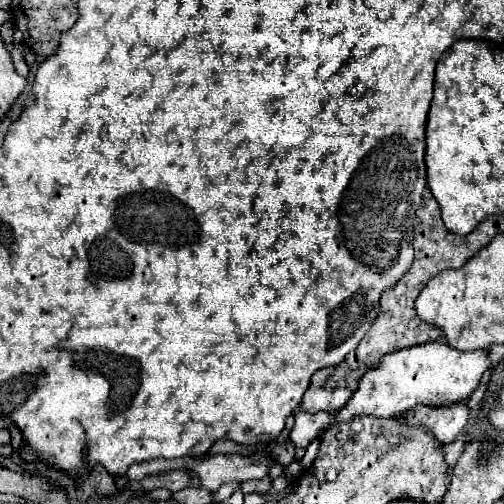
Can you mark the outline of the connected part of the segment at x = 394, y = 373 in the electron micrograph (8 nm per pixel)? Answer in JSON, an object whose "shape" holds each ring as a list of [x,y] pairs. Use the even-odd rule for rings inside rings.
{"shape":[[[424,343],[384,355],[378,367],[366,371],[348,403],[334,413],[332,425],[348,423],[356,417],[396,417],[416,405],[448,405],[464,401],[478,387],[482,373],[490,367],[486,351],[458,351],[446,343]]]}

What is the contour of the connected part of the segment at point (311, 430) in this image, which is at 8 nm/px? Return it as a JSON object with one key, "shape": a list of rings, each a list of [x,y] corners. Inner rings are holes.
{"shape":[[[298,411],[296,413],[296,423],[294,429],[290,431],[290,441],[294,443],[294,447],[308,447],[314,437],[318,437],[332,421],[332,415],[324,415],[322,411],[312,415],[306,411]]]}

